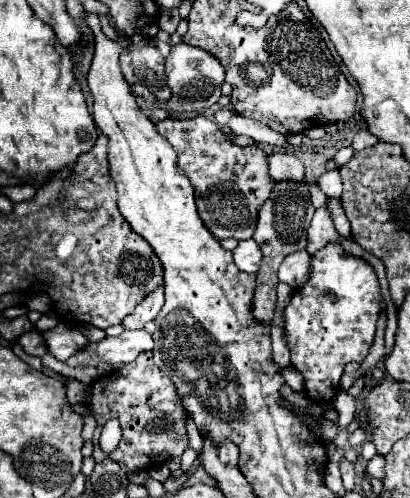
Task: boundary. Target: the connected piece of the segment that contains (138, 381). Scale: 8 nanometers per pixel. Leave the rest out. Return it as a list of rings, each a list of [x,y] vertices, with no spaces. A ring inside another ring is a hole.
[[[142,352],[138,360],[124,364],[114,370],[110,376],[104,376],[92,386],[90,408],[94,412],[96,430],[94,430],[94,460],[104,462],[106,454],[98,446],[98,438],[102,426],[110,418],[118,418],[122,426],[120,446],[108,456],[114,462],[126,464],[130,470],[150,469],[160,466],[168,458],[182,456],[188,448],[188,432],[186,432],[186,410],[180,402],[178,390],[174,382],[154,364],[152,352]]]

